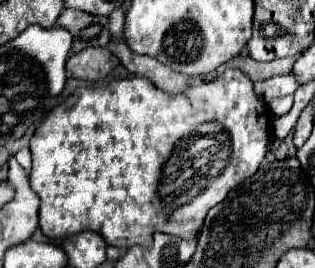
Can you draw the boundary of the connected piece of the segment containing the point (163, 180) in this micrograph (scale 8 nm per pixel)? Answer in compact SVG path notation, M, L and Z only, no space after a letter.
M227 69L219 77L205 81L201 85L193 85L187 93L183 95L165 95L159 93L159 89L145 77L125 77L125 79L113 79L105 87L79 87L69 101L57 105L47 119L37 127L35 135L31 137L29 148L33 157L33 167L30 173L30 185L33 191L41 199L39 207L39 227L43 235L49 239L63 239L71 233L81 233L81 231L95 231L99 233L105 243L115 245L115 247L133 247L133 245L151 245L151 235L153 231L163 231L169 235L179 235L179 237L191 237L197 233L203 225L203 217L211 207L215 207L219 201L227 197L227 193L243 183L247 177L251 177L263 157L268 151L270 141L269 133L270 115L263 101L253 93L253 83L251 79L239 71L239 69Z

